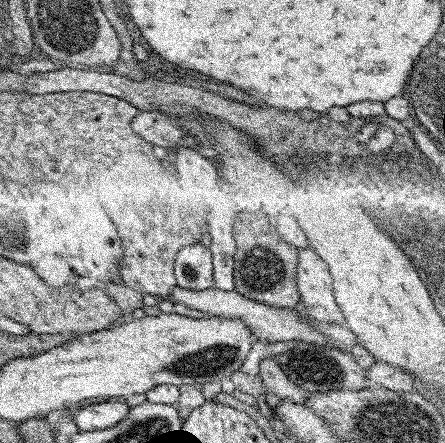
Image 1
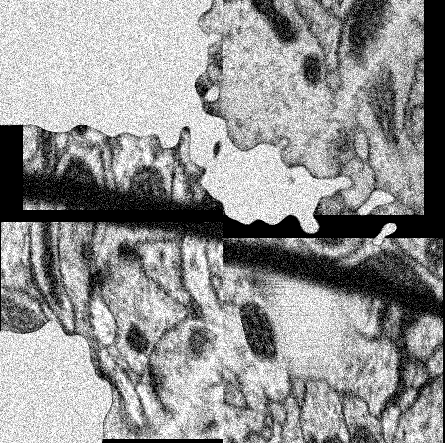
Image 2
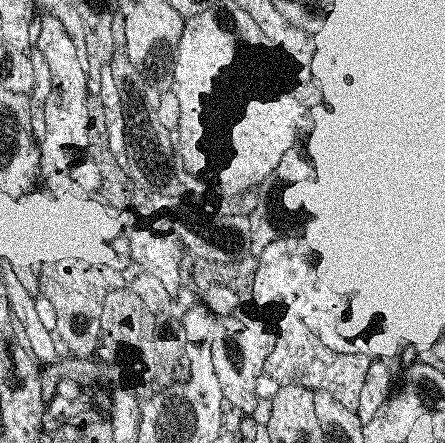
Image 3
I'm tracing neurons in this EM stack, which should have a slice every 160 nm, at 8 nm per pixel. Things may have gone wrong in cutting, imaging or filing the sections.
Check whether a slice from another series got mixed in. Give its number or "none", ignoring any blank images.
1

